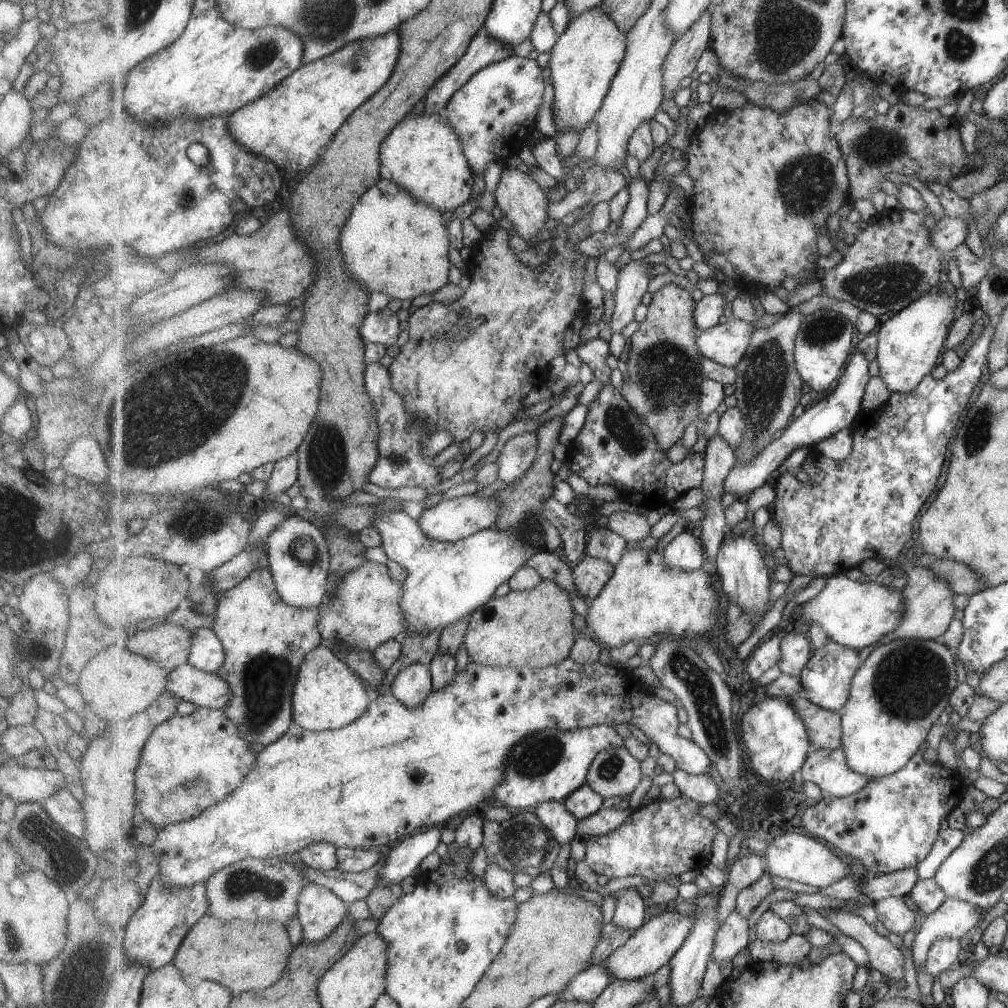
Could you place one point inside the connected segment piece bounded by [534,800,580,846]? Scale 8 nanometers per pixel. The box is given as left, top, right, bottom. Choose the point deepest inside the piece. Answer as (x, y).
(563, 825)

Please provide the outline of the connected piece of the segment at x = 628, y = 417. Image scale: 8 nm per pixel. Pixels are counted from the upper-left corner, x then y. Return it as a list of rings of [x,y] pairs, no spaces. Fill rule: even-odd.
[[[594,374],[602,382],[599,394],[589,404],[586,421],[567,447],[566,463],[591,486],[613,486],[621,499],[651,509],[671,505],[691,489],[703,484],[705,453],[688,452],[680,463],[667,458],[651,427],[638,417],[622,391],[610,385],[609,377]]]

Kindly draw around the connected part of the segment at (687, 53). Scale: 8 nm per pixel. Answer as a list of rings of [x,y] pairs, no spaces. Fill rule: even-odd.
[[[707,9],[691,28],[684,32],[671,49],[663,67],[666,80],[665,98],[675,98],[675,90],[681,87],[681,80],[695,72],[697,62],[708,50],[712,38],[712,14]]]

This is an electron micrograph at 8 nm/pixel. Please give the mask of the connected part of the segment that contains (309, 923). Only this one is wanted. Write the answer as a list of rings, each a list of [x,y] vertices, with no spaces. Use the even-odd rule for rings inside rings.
[[[311,883],[298,898],[298,917],[304,928],[304,940],[324,941],[347,918],[348,903],[333,889]]]

